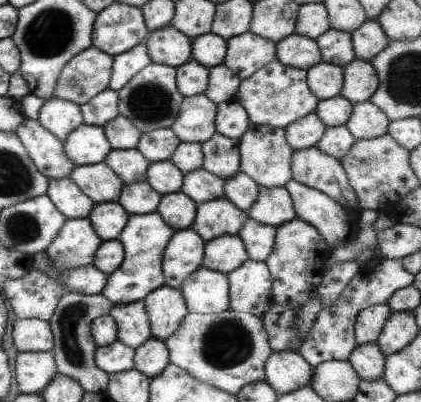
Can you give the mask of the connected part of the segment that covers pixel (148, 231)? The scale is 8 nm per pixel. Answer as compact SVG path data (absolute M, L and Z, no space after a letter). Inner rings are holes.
M157 211L130 215L118 237L123 246L123 260L117 269L107 275L107 282L100 294L114 305L125 305L143 301L149 292L163 285L162 254L173 234L174 231L163 222Z

